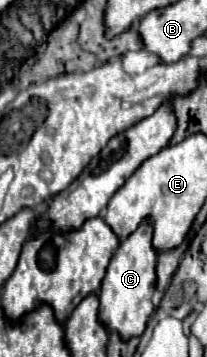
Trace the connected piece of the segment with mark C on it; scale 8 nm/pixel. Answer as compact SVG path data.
M144 221L128 239L120 243L120 247L116 249L106 269L106 277L98 293L98 299L100 299L98 317L100 317L100 323L108 331L118 333L122 341L140 337L146 329L150 315L154 313L150 297L156 283L156 257L158 253L152 247L152 227L148 221Z

